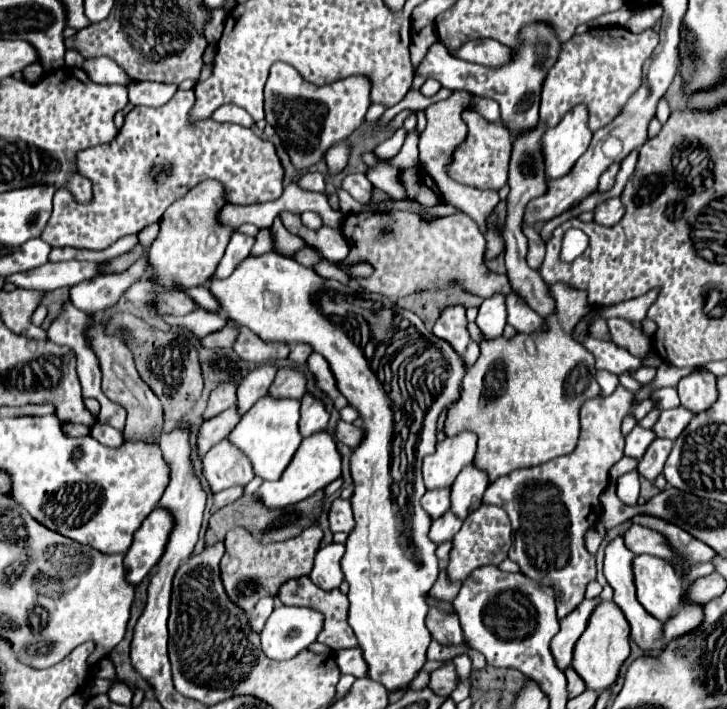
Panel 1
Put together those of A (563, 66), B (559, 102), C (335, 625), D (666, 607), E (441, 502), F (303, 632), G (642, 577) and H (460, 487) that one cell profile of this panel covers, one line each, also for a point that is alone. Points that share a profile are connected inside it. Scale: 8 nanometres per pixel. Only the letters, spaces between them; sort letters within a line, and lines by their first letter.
A B
C
D G
E
F
H

